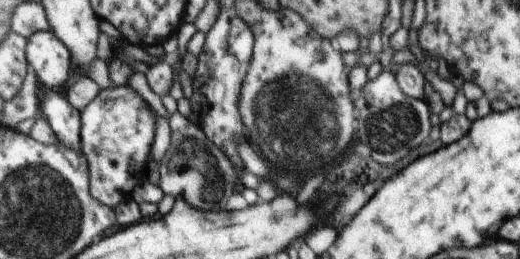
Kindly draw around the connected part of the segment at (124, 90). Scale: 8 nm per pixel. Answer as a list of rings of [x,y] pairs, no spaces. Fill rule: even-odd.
[[[129,84],[101,90],[81,118],[81,151],[88,161],[91,195],[110,208],[132,199],[132,191],[143,185],[151,145],[155,137],[155,116],[150,105]]]

